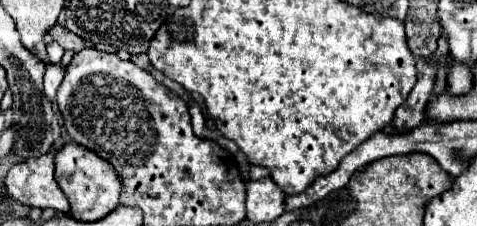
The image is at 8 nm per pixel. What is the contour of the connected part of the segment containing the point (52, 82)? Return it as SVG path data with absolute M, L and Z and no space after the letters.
M61 62L57 64L51 64L47 66L47 74L45 74L45 96L49 98L49 102L55 100L55 92L63 80L63 68L61 68Z

